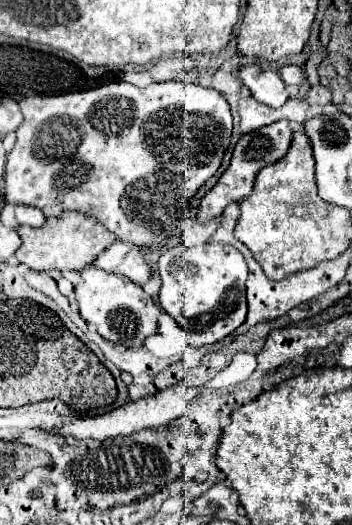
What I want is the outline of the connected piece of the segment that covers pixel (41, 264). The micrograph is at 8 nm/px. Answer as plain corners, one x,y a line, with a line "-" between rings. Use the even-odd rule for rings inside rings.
64,211
64,215
60,217
46,219
46,223
38,229
22,225
18,231
22,237
22,247
16,251
16,257
20,263
28,265
34,271
84,269
94,263
94,259
102,251
118,241
116,235
110,235
110,231
102,223
98,223
98,219
92,219
90,215
80,215
80,211

